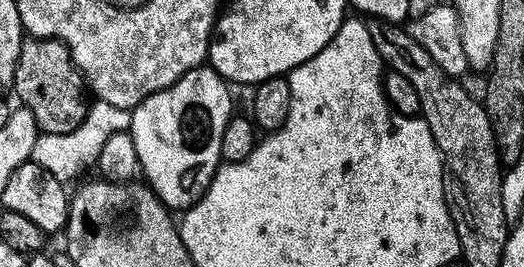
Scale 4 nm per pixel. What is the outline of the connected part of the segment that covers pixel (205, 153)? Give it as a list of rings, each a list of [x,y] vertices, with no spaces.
[[[202,64],[175,84],[148,94],[131,111],[128,133],[138,152],[140,173],[145,173],[144,181],[170,211],[184,212],[194,206],[222,165],[223,128],[235,114],[228,89],[225,79]]]

